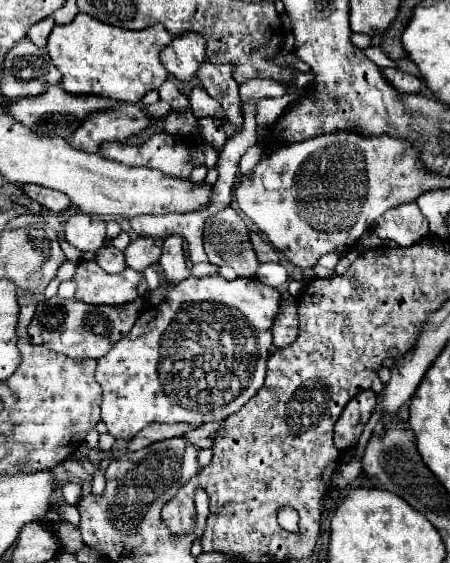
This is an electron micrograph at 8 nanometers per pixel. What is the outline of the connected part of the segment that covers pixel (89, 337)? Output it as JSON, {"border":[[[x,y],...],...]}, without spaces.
{"border":[[[42,300],[36,306],[34,318],[28,326],[32,344],[46,346],[52,352],[60,352],[68,358],[102,358],[108,350],[120,342],[140,316],[142,302],[128,302],[122,306],[92,306],[80,300]]]}

